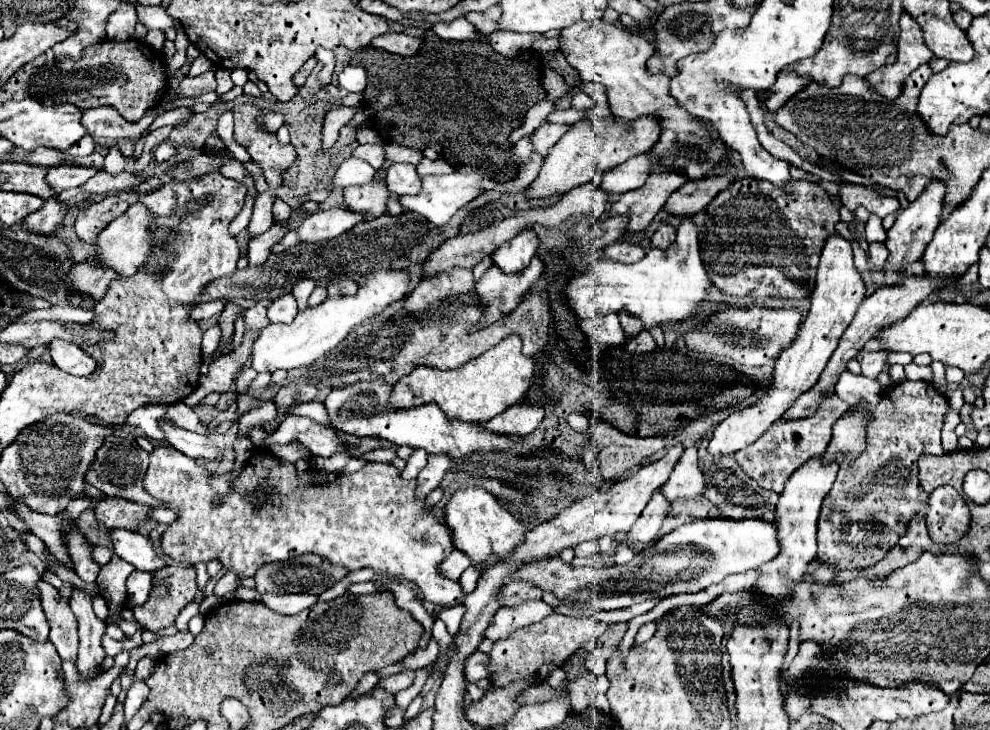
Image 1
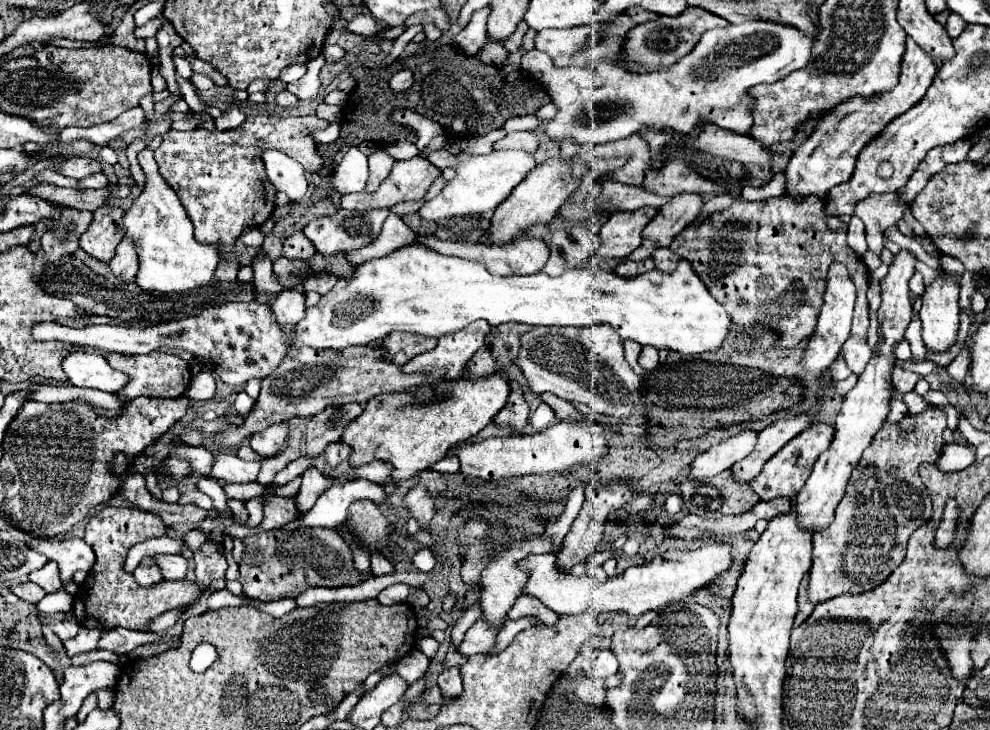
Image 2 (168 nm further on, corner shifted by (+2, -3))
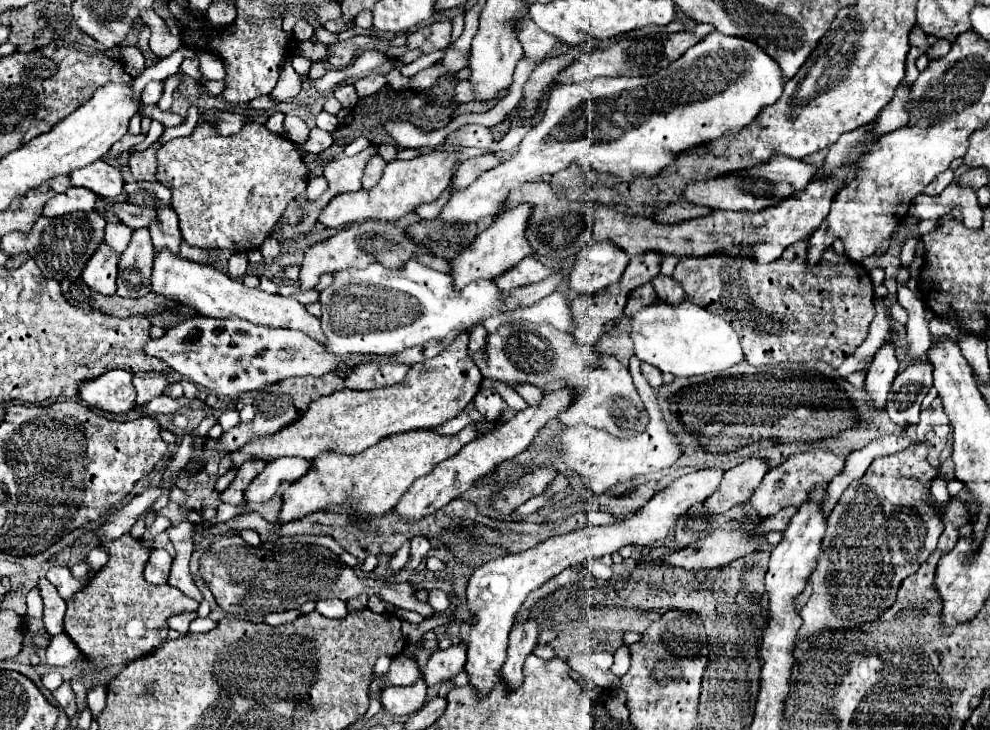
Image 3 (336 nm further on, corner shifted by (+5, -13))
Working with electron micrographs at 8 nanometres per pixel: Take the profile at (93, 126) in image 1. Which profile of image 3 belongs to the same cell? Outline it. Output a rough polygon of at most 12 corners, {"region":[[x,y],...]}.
{"region":[[154,252],[150,290],[204,316],[300,330],[294,298],[246,288],[214,266]]}

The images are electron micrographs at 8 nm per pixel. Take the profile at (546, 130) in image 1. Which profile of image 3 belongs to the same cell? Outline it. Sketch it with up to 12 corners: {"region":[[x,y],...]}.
{"region":[[500,154],[464,160],[454,190],[470,186],[482,172],[500,164]]}

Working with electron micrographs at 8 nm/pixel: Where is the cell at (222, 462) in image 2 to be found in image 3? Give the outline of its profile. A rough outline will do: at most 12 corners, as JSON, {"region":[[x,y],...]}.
{"region":[[278,458],[244,490],[246,502],[266,502],[284,480],[310,468],[304,458]]}

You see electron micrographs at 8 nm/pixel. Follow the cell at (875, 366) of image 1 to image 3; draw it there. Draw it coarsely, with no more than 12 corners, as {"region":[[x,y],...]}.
{"region":[[808,238],[760,264],[750,246],[684,256],[672,278],[720,312],[752,366],[864,342],[874,286]]}

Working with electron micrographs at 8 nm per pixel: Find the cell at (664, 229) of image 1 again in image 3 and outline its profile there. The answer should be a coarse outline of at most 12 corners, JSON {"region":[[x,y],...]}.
{"region":[[658,274],[652,286],[660,300],[676,304],[684,290],[672,276]]}

